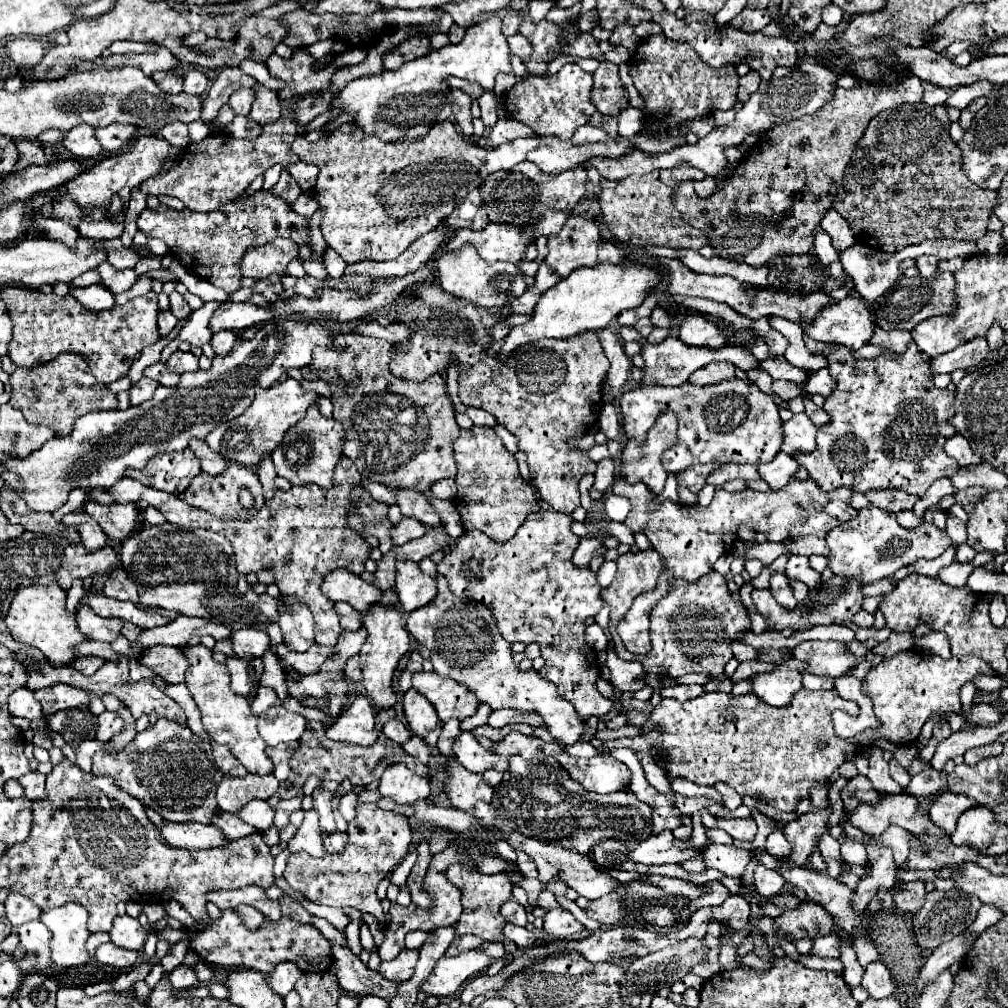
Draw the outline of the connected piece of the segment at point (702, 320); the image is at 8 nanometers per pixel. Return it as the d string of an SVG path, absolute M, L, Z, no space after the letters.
M688 315L680 325L680 339L692 347L708 347L720 349L726 345L724 335L720 333L718 325L708 321L704 315Z

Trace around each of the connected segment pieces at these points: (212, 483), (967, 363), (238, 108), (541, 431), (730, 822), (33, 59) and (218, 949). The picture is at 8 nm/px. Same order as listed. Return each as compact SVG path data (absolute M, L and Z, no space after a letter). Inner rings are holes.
M230 463L230 465L224 469L224 473L214 475L214 477L208 475L208 473L200 473L200 475L190 483L188 491L184 493L184 499L186 499L190 505L194 505L194 507L198 507L198 509L204 509L204 511L208 511L208 513L212 513L212 515L216 515L216 517L230 517L230 519L244 519L244 521L250 519L250 517L254 517L254 515L262 509L262 505L264 505L262 485L260 485L260 481L258 481L258 475L256 475L252 469L242 467L242 465L236 465L236 463ZM242 489L248 489L248 491L252 493L252 497L254 497L254 505L252 505L252 507L240 505L238 495L240 495Z
M972 339L970 343L964 343L962 347L956 347L954 351L948 351L944 355L938 355L930 363L930 373L936 377L938 373L954 373L956 369L974 371L986 357L990 349L986 339Z
M240 89L230 97L228 105L232 107L234 115L248 115L252 101L254 101L254 89Z
M422 283L422 287L414 289L414 295L418 297L418 303L406 305L398 319L406 323L410 329L414 329L414 335L394 345L394 359L392 359L392 373L396 377L412 379L412 381L424 381L430 373L444 373L448 369L450 357L456 357L460 361L460 399L464 405L472 405L478 409L484 409L492 413L500 425L504 425L512 435L518 437L518 449L528 457L528 465L534 477L534 485L540 493L540 497L552 505L554 511L560 513L572 513L574 507L580 505L580 493L578 493L578 481L586 473L596 471L596 463L566 445L568 437L576 437L586 433L598 423L600 411L602 411L602 387L610 369L610 361L604 355L602 343L598 339L598 333L582 333L574 339L556 341L556 339L544 339L534 341L524 347L518 347L508 363L498 363L496 357L488 355L486 349L490 347L492 339L488 337L488 329L508 317L510 303L504 307L484 309L476 307L474 303L466 303L464 299L454 299L442 287Z
M702 809L702 823L706 827L720 827L730 833L738 841L752 841L756 835L756 821L754 819L726 819L710 815L708 809Z
M26 37L10 39L6 43L6 55L18 65L32 67L42 61L42 41L26 39Z
M226 909L218 921L200 927L190 939L190 945L208 963L220 963L224 967L246 967L260 973L272 973L280 961L292 961L306 973L324 973L332 961L330 943L312 925L282 917L280 921L264 919L258 931L248 931L232 909Z

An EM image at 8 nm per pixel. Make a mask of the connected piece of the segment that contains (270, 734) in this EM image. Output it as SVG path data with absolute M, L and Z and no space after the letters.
M282 705L268 707L258 717L258 733L266 741L266 745L278 745L286 741L296 741L304 733L306 719L298 713L284 709Z

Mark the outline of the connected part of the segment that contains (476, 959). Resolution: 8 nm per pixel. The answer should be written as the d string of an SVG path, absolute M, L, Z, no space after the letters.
M470 949L458 957L442 957L426 979L426 985L422 985L422 991L436 997L454 997L462 983L488 969L490 963L492 959L482 949Z

